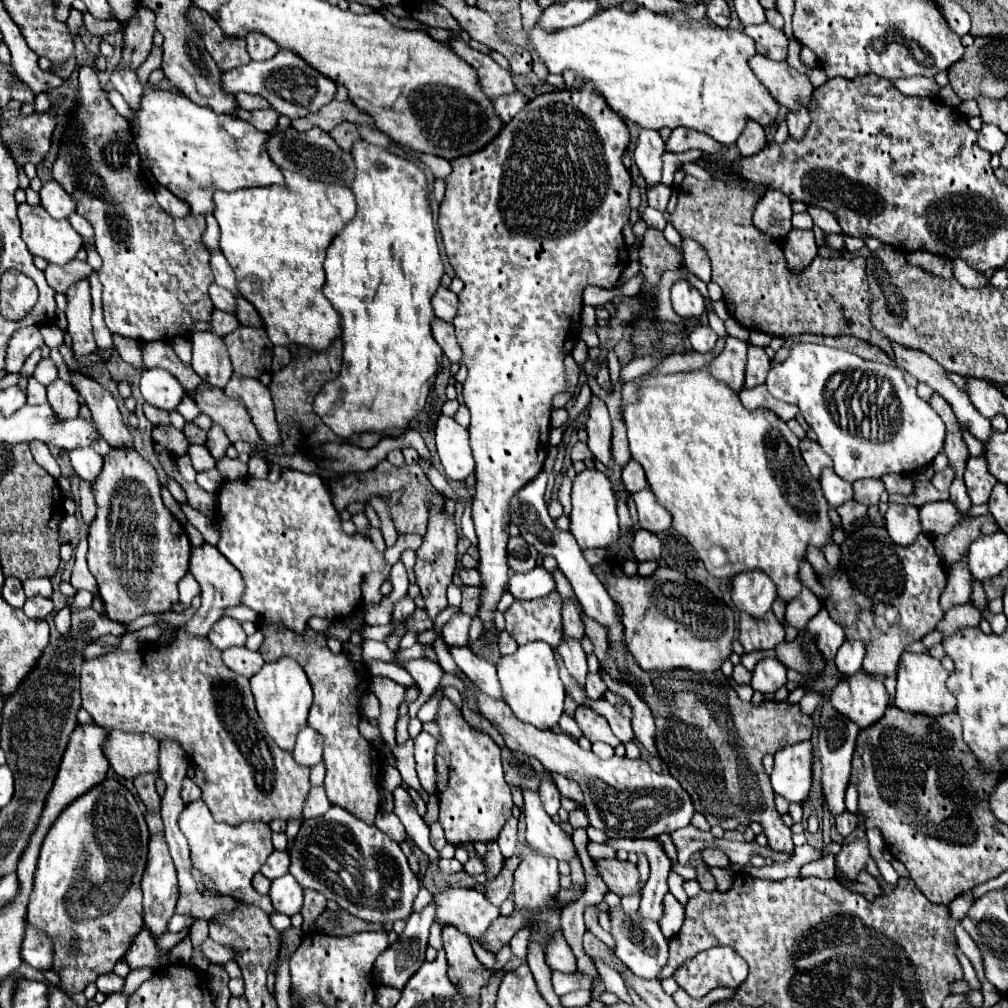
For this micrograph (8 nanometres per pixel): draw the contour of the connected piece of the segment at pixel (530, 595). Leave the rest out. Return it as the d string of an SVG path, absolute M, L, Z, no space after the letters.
M534 567L528 573L514 573L508 581L508 593L514 599L538 599L554 591L554 579L544 567Z

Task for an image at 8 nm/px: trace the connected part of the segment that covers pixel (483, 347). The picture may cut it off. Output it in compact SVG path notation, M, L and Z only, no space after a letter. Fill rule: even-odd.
M582 83L580 87L574 89L564 89L564 91L554 91L554 93L542 93L536 95L532 101L526 103L526 107L502 127L502 133L496 135L482 151L476 151L474 155L462 155L458 159L452 159L452 173L446 177L446 195L440 205L440 233L442 241L446 247L446 255L450 259L450 265L456 271L456 277L464 281L464 289L458 293L458 313L452 319L452 325L456 329L456 341L462 349L462 363L468 367L468 377L462 385L462 395L464 395L464 405L470 409L472 421L468 427L470 433L470 449L472 457L476 461L476 493L472 499L472 519L478 535L478 549L480 549L480 563L478 563L478 573L480 573L480 607L476 617L482 621L482 639L490 647L496 627L494 627L494 611L496 605L506 591L506 581L508 581L508 561L506 561L506 543L508 543L508 505L512 495L524 487L528 481L532 481L544 465L546 453L548 453L548 435L550 435L550 413L552 413L552 397L566 391L566 377L564 377L564 357L572 351L574 343L578 341L580 335L580 311L582 311L582 291L588 285L598 285L612 289L618 285L620 273L628 267L628 251L626 243L622 237L622 227L628 223L630 215L630 205L626 211L626 199L632 187L632 179L628 169L622 163L622 155L628 147L626 143L626 123L620 115L610 111L608 103L604 101L602 93L594 89L590 83ZM562 105L568 109L574 109L582 115L562 115Z

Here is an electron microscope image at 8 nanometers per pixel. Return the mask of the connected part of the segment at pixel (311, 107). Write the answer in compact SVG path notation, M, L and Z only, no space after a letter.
M278 51L268 61L262 63L252 61L250 65L242 65L232 71L226 71L222 73L220 85L222 91L228 95L238 95L238 93L260 95L280 115L286 115L290 119L298 119L318 111L322 105L328 105L336 95L336 85L324 75L318 75L318 71L314 71L310 65L302 63L302 59L298 59L298 55L292 55L292 51Z

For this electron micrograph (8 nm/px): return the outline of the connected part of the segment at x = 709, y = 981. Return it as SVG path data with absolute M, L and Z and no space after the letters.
M712 947L684 961L672 977L690 997L700 999L716 987L740 987L748 967L732 947Z

